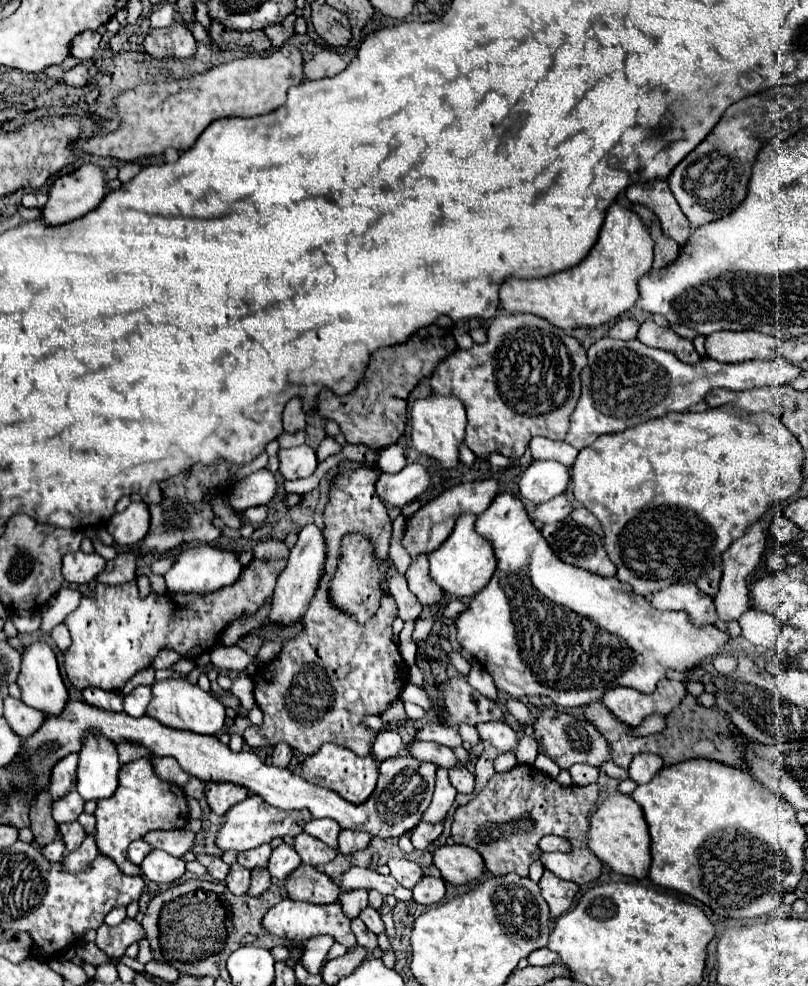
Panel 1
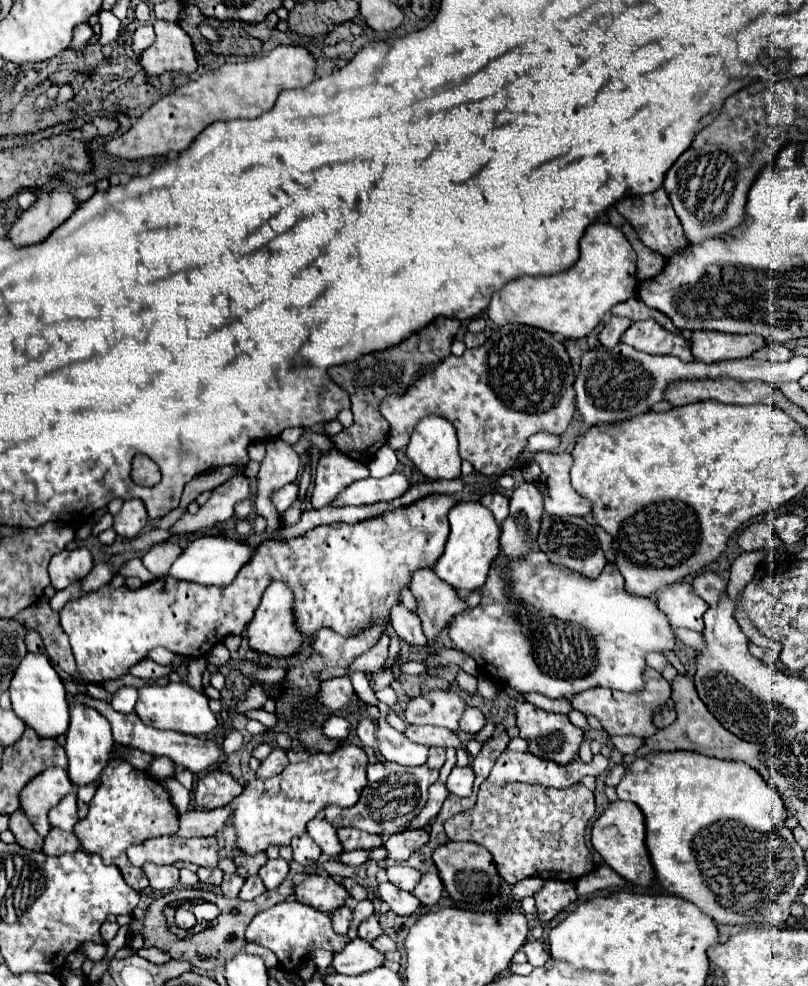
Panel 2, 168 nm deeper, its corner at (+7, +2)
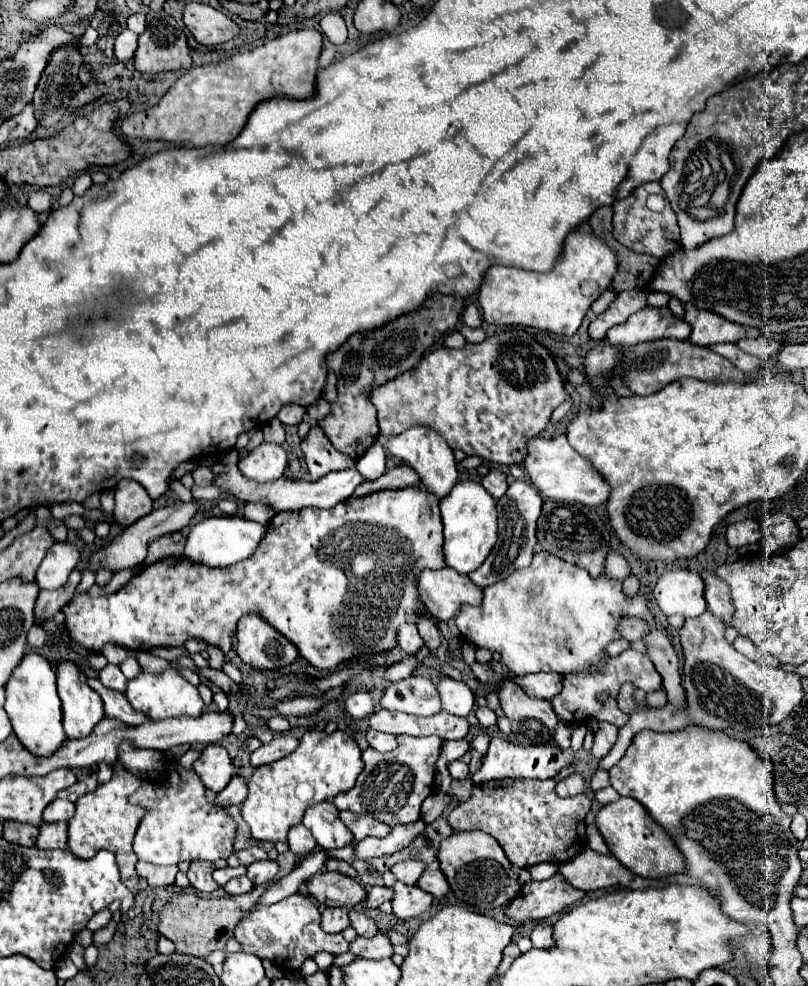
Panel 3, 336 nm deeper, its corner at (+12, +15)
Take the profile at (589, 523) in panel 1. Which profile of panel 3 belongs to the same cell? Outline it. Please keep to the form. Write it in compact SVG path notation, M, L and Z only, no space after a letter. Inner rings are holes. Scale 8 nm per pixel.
M609 551L607 555L607 561L605 561L605 573L609 577L615 577L615 579L625 579L631 575L631 567L627 563L627 559L619 553L619 551Z

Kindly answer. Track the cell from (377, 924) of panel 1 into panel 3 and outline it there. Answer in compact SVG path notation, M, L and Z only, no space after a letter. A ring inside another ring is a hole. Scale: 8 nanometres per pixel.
M349 909L349 919L351 919L351 927L357 931L357 935L373 937L379 931L375 921L369 915L365 915L363 911L359 911L359 909Z

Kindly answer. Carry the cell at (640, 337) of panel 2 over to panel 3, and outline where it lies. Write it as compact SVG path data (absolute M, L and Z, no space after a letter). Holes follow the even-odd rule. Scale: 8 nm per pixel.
M645 307L637 313L633 313L625 323L615 325L607 331L609 343L633 347L637 343L645 341L657 341L657 339L679 339L687 341L691 335L691 325L687 325L683 319L677 319L667 307Z

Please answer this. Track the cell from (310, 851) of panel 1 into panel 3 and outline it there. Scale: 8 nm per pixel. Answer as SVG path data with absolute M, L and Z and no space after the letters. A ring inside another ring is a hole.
M303 823L293 825L293 829L289 831L287 843L289 843L289 849L299 857L305 857L305 855L309 855L311 851L317 849L317 841L313 839L311 831Z

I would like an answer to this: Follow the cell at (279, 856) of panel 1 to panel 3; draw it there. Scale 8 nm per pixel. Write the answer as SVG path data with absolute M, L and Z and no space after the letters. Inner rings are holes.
M271 859L253 861L247 867L247 875L251 877L253 883L269 883L269 881L273 881L277 871L279 871L279 865L277 865L277 861L271 861Z

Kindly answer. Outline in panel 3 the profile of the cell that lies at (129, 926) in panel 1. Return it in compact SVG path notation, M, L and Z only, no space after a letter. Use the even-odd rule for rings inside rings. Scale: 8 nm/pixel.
M103 909L103 911L99 911L99 913L95 913L95 915L91 917L91 921L87 923L87 929L89 929L89 931L99 931L99 929L107 927L109 921L111 921L111 913L109 913L107 909Z

